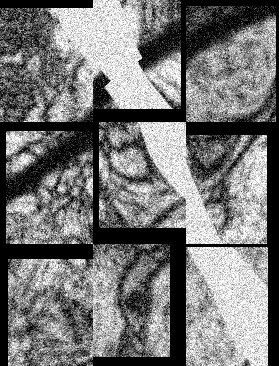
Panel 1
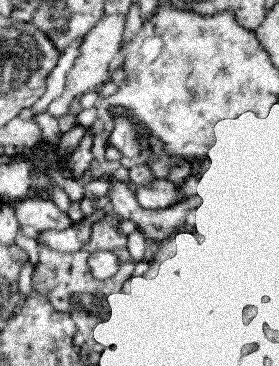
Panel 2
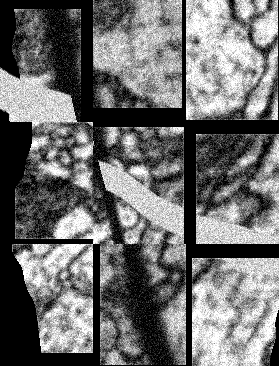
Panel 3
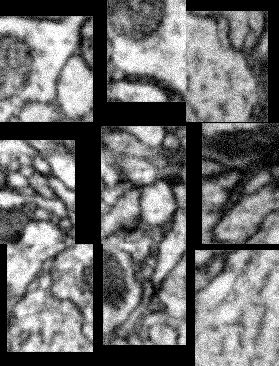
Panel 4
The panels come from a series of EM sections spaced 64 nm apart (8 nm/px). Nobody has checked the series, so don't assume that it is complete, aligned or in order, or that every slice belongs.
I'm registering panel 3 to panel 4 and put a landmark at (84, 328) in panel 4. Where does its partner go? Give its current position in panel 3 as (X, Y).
(121, 340)

